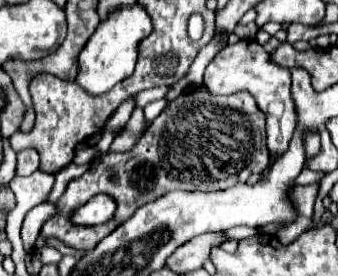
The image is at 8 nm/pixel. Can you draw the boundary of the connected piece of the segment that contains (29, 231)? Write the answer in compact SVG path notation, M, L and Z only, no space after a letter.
M41 202L39 206L31 208L31 210L25 214L23 228L21 228L21 238L23 238L23 244L25 244L25 252L27 252L27 254L33 252L33 242L37 240L41 226L43 226L49 218L53 218L55 214L57 214L57 206L55 206L53 202Z

